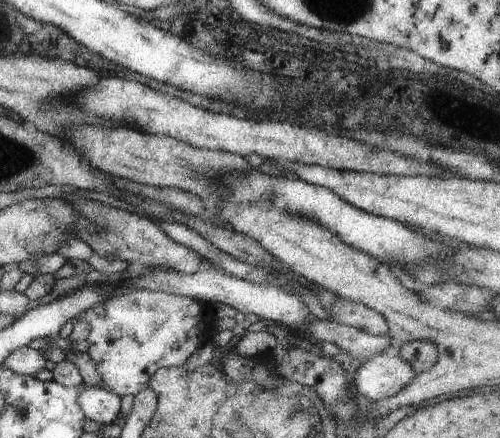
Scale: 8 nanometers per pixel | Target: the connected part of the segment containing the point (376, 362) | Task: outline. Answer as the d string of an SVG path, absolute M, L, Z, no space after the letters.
M378 354L355 369L352 393L375 402L394 395L415 375L400 356Z

